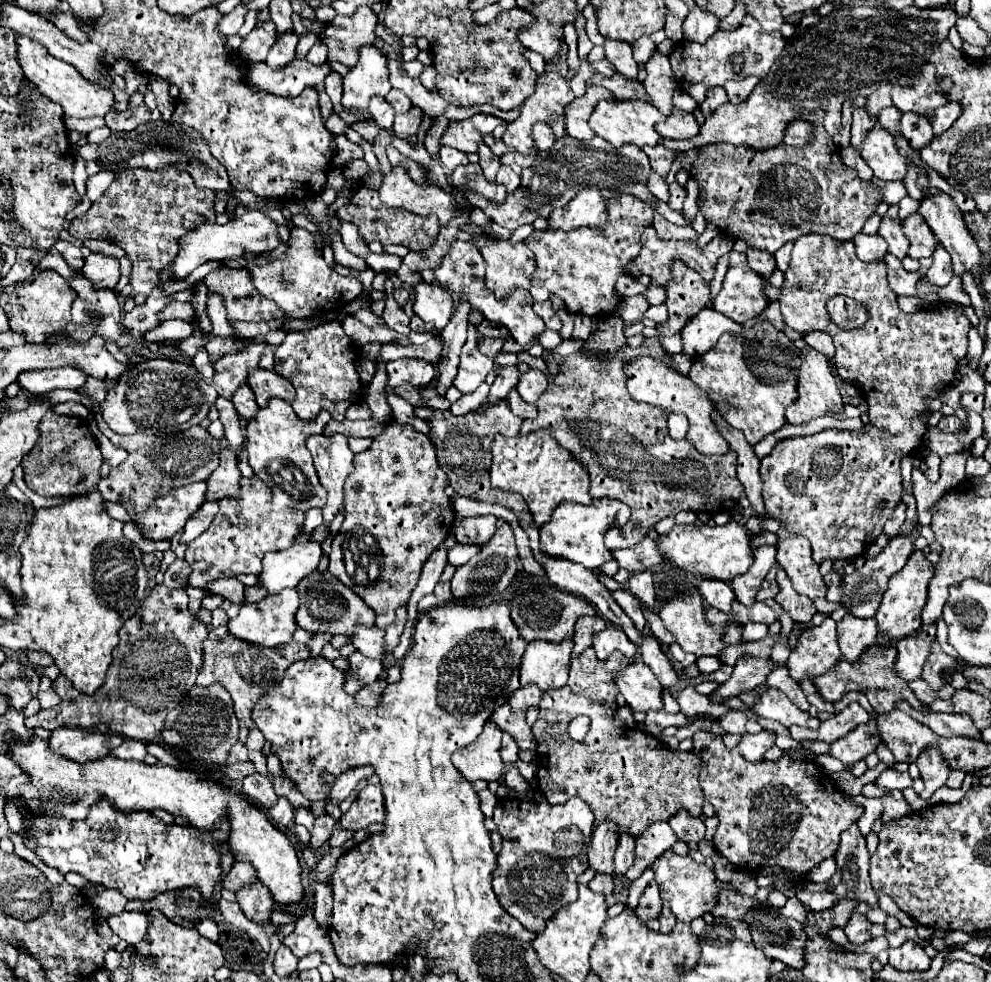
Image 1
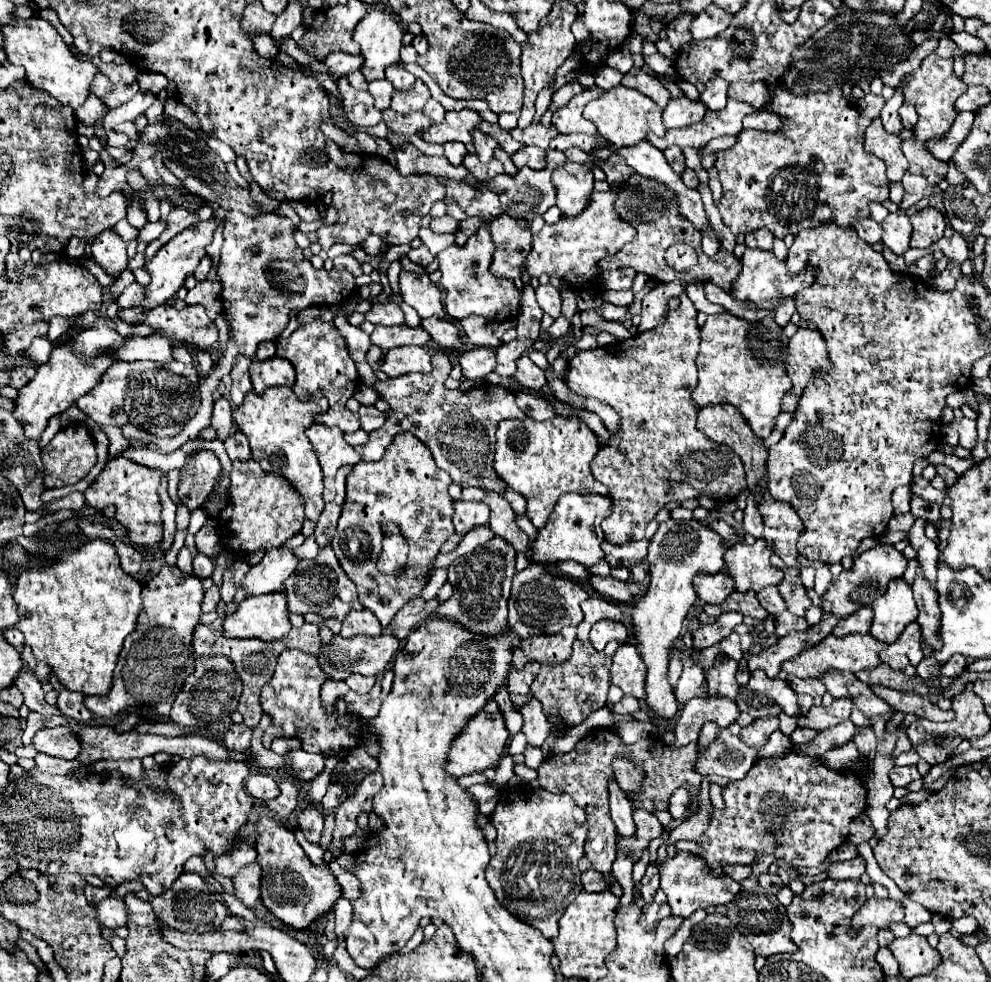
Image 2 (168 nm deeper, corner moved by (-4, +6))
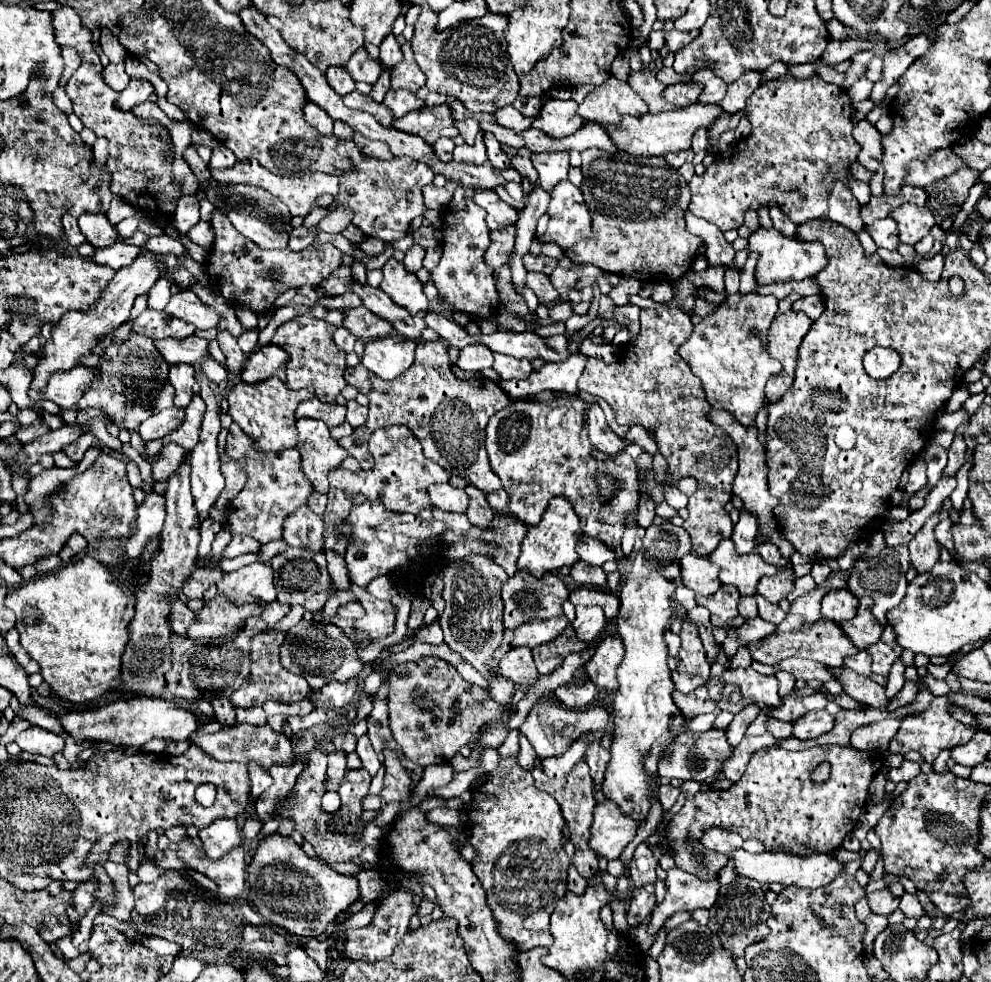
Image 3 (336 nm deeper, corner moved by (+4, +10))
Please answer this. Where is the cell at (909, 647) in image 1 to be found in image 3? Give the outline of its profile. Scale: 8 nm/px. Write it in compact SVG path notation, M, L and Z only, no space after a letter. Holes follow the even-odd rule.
M885 628L881 640L879 640L877 644L869 646L867 652L869 652L871 658L873 658L873 672L875 672L875 674L883 674L883 676L887 676L889 670L891 670L891 664L899 660L903 648L897 644L895 634L893 634L891 630Z

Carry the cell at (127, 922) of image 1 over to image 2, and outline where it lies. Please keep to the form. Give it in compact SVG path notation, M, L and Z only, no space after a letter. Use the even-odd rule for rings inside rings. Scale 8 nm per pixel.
M107 896L99 904L95 904L95 908L97 908L97 922L101 924L101 928L125 926L125 922L127 922L127 906L125 906L125 902L121 898Z

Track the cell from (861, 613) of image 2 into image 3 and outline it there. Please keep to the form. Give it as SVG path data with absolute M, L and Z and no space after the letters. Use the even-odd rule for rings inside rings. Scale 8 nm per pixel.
M849 590L829 592L829 596L825 596L825 600L821 602L823 618L837 620L837 622L853 620L857 614L857 608L859 608L859 600Z

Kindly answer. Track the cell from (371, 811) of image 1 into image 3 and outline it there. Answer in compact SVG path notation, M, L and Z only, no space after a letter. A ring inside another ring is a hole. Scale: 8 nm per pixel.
M311 756L305 770L297 778L295 785L295 806L293 808L283 808L285 800L277 802L277 810L281 812L283 818L293 818L297 824L297 830L303 834L303 838L315 848L317 856L329 864L333 862L347 862L355 856L361 854L361 850L365 846L373 846L377 848L377 840L381 836L381 830L373 824L367 824L361 832L361 842L353 840L353 834L359 830L359 816L363 812L361 808L361 798L365 794L369 794L369 782L371 782L371 774L365 768L359 770L347 770L345 780L339 788L339 796L341 796L341 808L335 814L325 814L321 809L322 796L328 791L327 780L327 760L325 756Z

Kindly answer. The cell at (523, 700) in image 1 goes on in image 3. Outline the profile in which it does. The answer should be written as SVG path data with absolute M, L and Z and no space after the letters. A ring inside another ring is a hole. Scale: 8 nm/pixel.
M513 648L505 654L499 662L501 676L519 684L519 686L533 686L539 680L539 672L535 668L531 648Z

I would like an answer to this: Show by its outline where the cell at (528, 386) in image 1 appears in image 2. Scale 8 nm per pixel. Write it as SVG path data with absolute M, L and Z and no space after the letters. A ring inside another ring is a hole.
M521 356L521 360L517 360L517 370L513 378L531 390L541 390L547 384L545 372L537 368L527 356Z

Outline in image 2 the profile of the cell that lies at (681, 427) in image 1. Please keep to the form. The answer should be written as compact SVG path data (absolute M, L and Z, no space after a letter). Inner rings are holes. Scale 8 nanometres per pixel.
M731 314L707 316L701 328L701 350L697 354L699 382L693 392L697 408L715 402L733 404L745 416L755 436L767 438L781 412L781 398L791 388L783 364L785 346L773 338L773 334L779 334L777 326L767 326L763 322L747 322Z

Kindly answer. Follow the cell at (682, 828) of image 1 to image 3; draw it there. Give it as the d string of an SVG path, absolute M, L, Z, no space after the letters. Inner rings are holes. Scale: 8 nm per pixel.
M659 786L659 800L663 804L663 810L671 810L677 796L679 796L679 788L675 788L675 786Z

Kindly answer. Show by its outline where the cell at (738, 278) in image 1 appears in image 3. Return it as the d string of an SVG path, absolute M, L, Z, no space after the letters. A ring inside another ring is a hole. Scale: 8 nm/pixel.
M759 228L757 232L753 232L749 236L747 242L749 242L749 246L747 246L749 252L759 252L759 260L757 260L757 266L755 266L755 280L761 286L775 284L775 282L791 282L791 280L813 278L827 264L825 248L823 248L821 242L805 242L805 244L801 244L797 238L781 236L775 228L771 228L771 230Z

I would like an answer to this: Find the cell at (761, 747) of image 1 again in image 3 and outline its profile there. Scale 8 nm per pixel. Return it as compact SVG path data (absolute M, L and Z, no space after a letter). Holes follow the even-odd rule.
M749 706L749 708L743 708L739 714L735 714L735 718L733 718L733 722L729 724L729 728L727 728L727 736L729 736L729 744L733 744L733 746L737 746L739 742L741 742L741 738L745 736L745 732L747 732L747 728L749 728L749 724L759 716L759 712L761 712L761 708L759 706Z

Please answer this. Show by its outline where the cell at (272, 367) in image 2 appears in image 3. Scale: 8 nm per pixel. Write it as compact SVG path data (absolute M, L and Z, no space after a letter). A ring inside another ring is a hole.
M275 344L259 346L249 356L249 360L241 372L241 380L247 384L257 384L257 382L263 382L271 376L285 380L285 372L283 372L285 364L287 364L287 356L281 348L277 348Z

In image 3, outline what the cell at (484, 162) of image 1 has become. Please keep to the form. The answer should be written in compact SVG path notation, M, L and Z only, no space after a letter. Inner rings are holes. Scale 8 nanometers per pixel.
M473 118L459 120L459 122L457 122L457 128L459 128L459 132L461 132L461 136L463 136L465 144L469 144L469 146L475 142L475 136L477 136L477 132L481 130L479 122L475 122Z

